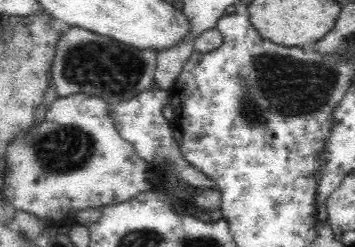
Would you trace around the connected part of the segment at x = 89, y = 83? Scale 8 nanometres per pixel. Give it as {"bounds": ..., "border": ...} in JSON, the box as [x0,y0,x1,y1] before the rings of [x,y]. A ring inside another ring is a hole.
{"bounds":[51,27,158,106],"border":[[[72,27],[60,37],[55,51],[51,76],[59,97],[82,92],[98,96],[108,102],[108,105],[114,106],[155,87],[158,57],[155,49],[134,48],[88,29]]]}

